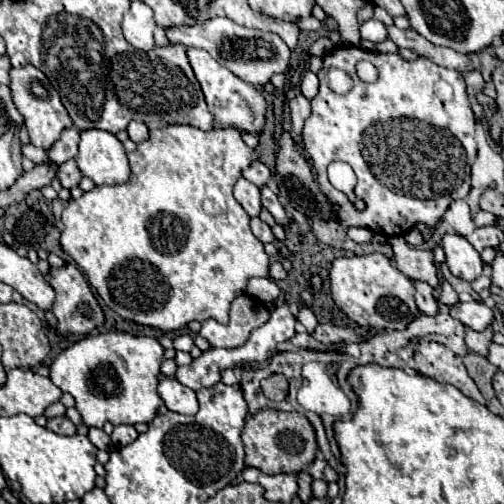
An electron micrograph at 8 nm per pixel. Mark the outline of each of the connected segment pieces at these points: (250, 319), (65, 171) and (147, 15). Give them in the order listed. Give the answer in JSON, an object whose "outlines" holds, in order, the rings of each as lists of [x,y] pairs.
{"outlines":[[[[241,295],[231,303],[229,323],[221,325],[215,319],[203,321],[199,335],[203,335],[211,347],[241,347],[245,339],[249,339],[251,331],[261,327],[261,323],[269,321],[269,311],[263,303],[249,295]]],[[[69,159],[63,165],[59,165],[59,181],[61,181],[63,187],[67,187],[67,189],[77,187],[79,181],[81,181],[81,177],[83,177],[83,173],[79,171],[75,159]]],[[[133,1],[131,9],[123,17],[125,39],[141,51],[151,51],[155,47],[155,41],[153,41],[155,27],[157,27],[157,23],[153,19],[151,7],[145,5],[143,1]]]]}

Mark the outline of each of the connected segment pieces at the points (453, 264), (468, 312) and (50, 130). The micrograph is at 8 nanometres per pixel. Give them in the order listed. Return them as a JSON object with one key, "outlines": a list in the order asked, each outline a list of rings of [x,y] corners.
{"outlines":[[[[445,235],[443,243],[441,243],[445,255],[447,255],[447,265],[451,269],[451,273],[459,279],[465,281],[473,281],[481,275],[483,271],[483,261],[479,257],[479,253],[469,245],[469,241],[461,235]]],[[[471,301],[471,303],[457,303],[451,309],[451,315],[461,321],[463,325],[471,327],[473,331],[483,331],[491,325],[493,321],[493,309],[489,309],[481,301]]],[[[25,65],[19,69],[11,69],[11,91],[13,91],[13,103],[17,105],[19,113],[25,117],[25,127],[29,133],[29,139],[35,147],[49,149],[61,135],[63,129],[71,127],[71,119],[59,99],[59,93],[53,89],[49,79],[33,65]]]]}

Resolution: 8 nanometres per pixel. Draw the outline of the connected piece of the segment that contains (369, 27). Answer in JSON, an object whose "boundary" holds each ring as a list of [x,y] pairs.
{"boundary":[[[369,19],[367,23],[361,25],[361,39],[365,39],[365,41],[381,43],[381,41],[385,41],[387,37],[389,37],[387,27],[385,27],[381,21],[377,21],[377,19]]]}

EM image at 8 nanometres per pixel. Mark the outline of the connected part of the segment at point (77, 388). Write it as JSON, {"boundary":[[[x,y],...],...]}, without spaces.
{"boundary":[[[110,331],[88,335],[79,343],[67,347],[49,367],[49,379],[61,389],[75,397],[75,407],[81,415],[81,423],[85,427],[99,427],[109,421],[113,425],[135,425],[135,423],[151,423],[157,415],[157,409],[163,405],[163,399],[157,393],[157,383],[161,375],[163,363],[163,347],[153,337],[135,337],[127,332]]]}

